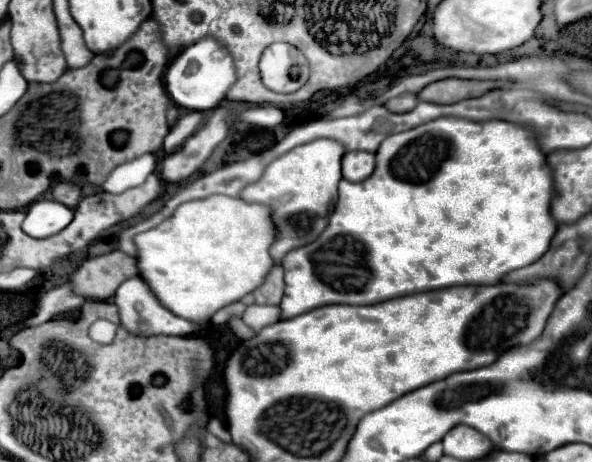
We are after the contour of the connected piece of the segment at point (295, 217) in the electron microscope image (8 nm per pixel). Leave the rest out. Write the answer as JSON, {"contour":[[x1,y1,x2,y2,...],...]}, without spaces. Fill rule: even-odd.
{"contour":[[316,139,308,145,294,147,288,151,288,155,282,155,280,159,272,161,262,179,258,183,248,185,242,191,242,199,250,203,264,203,272,207,274,223,278,227,278,239,272,245,272,257,276,263,282,263,282,257,302,247,304,243,310,243,314,237,318,237,326,223,328,223,328,211,330,203,338,195,338,183,342,179,342,155,346,153,346,147,334,139]]}

